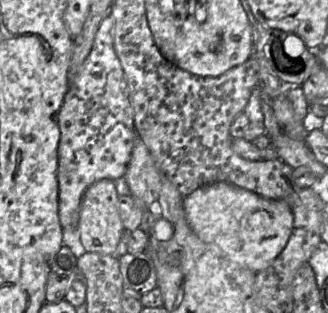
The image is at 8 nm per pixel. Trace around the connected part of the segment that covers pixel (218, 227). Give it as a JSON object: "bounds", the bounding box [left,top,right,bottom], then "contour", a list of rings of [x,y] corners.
{"bounds":[183,182,294,273],"contour":[[[227,182],[197,188],[183,198],[183,209],[191,230],[205,243],[217,247],[231,261],[258,273],[268,267],[286,246],[294,216],[284,200],[265,198]]]}

